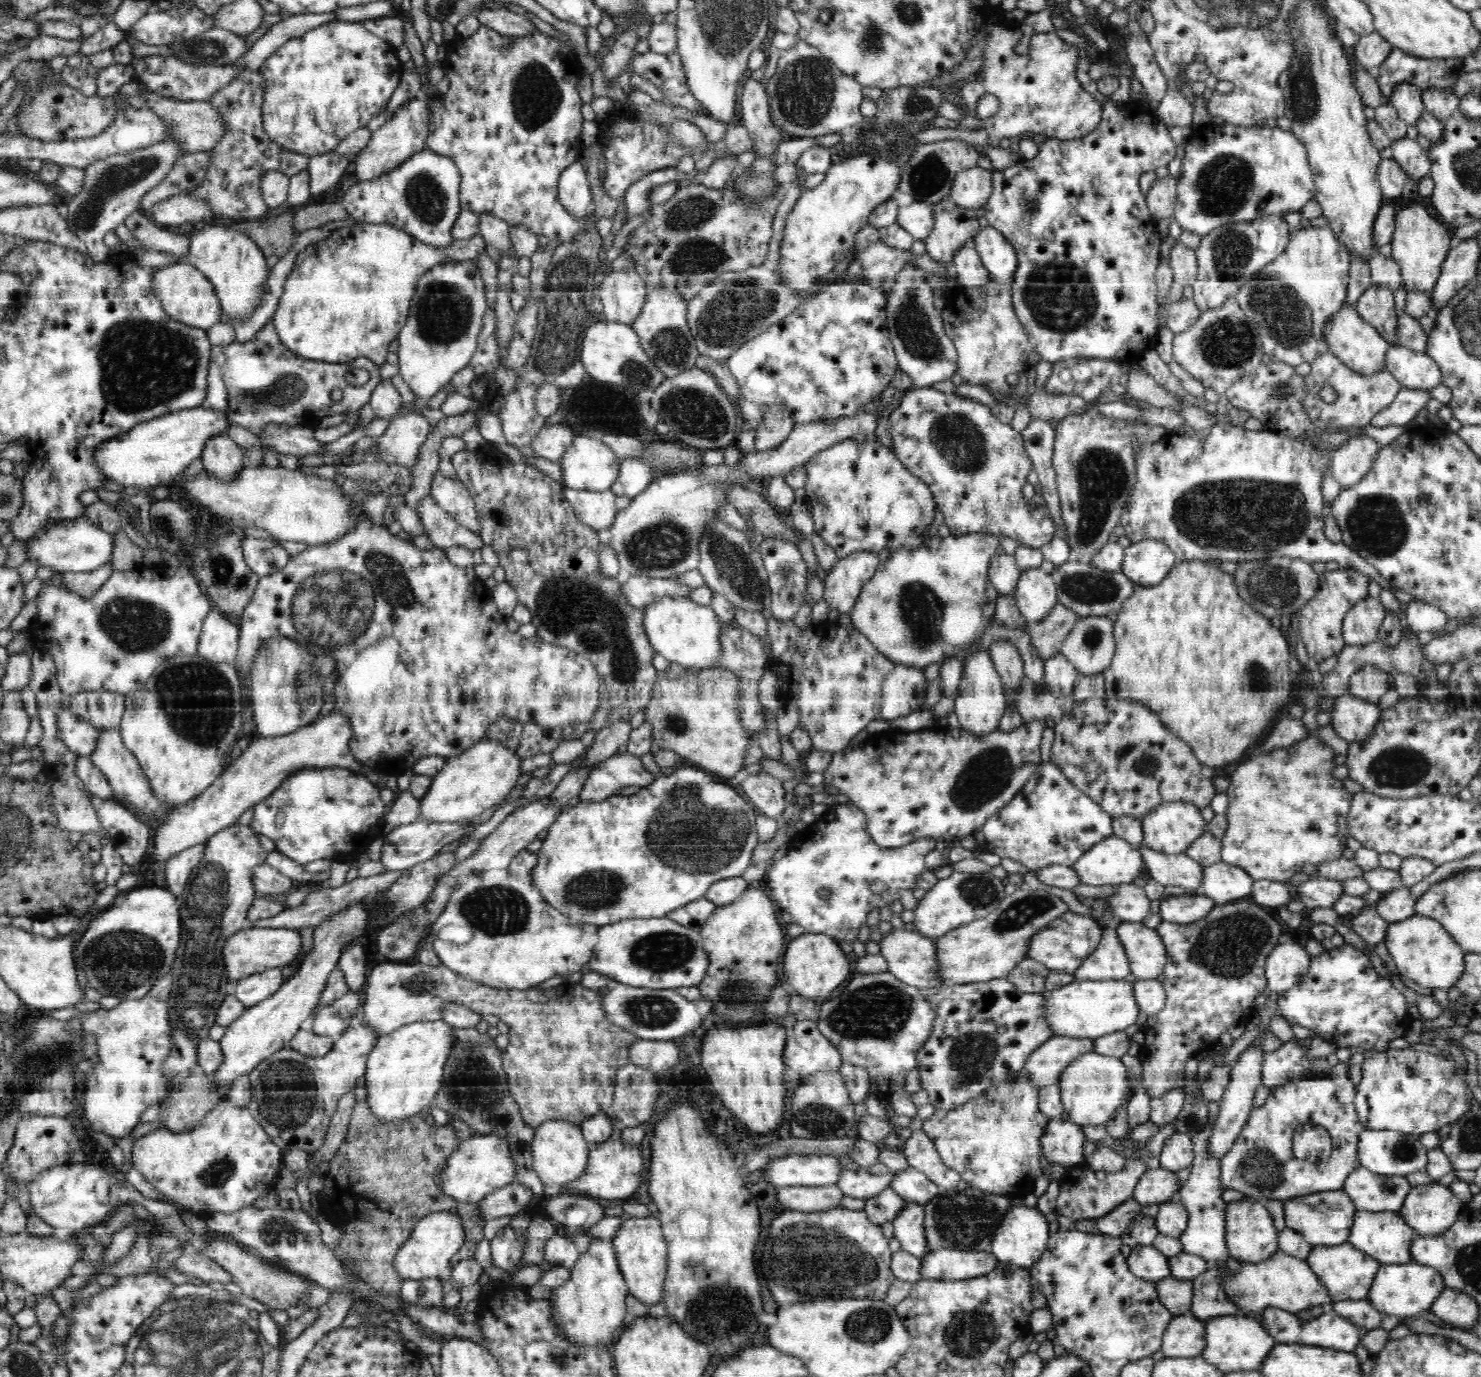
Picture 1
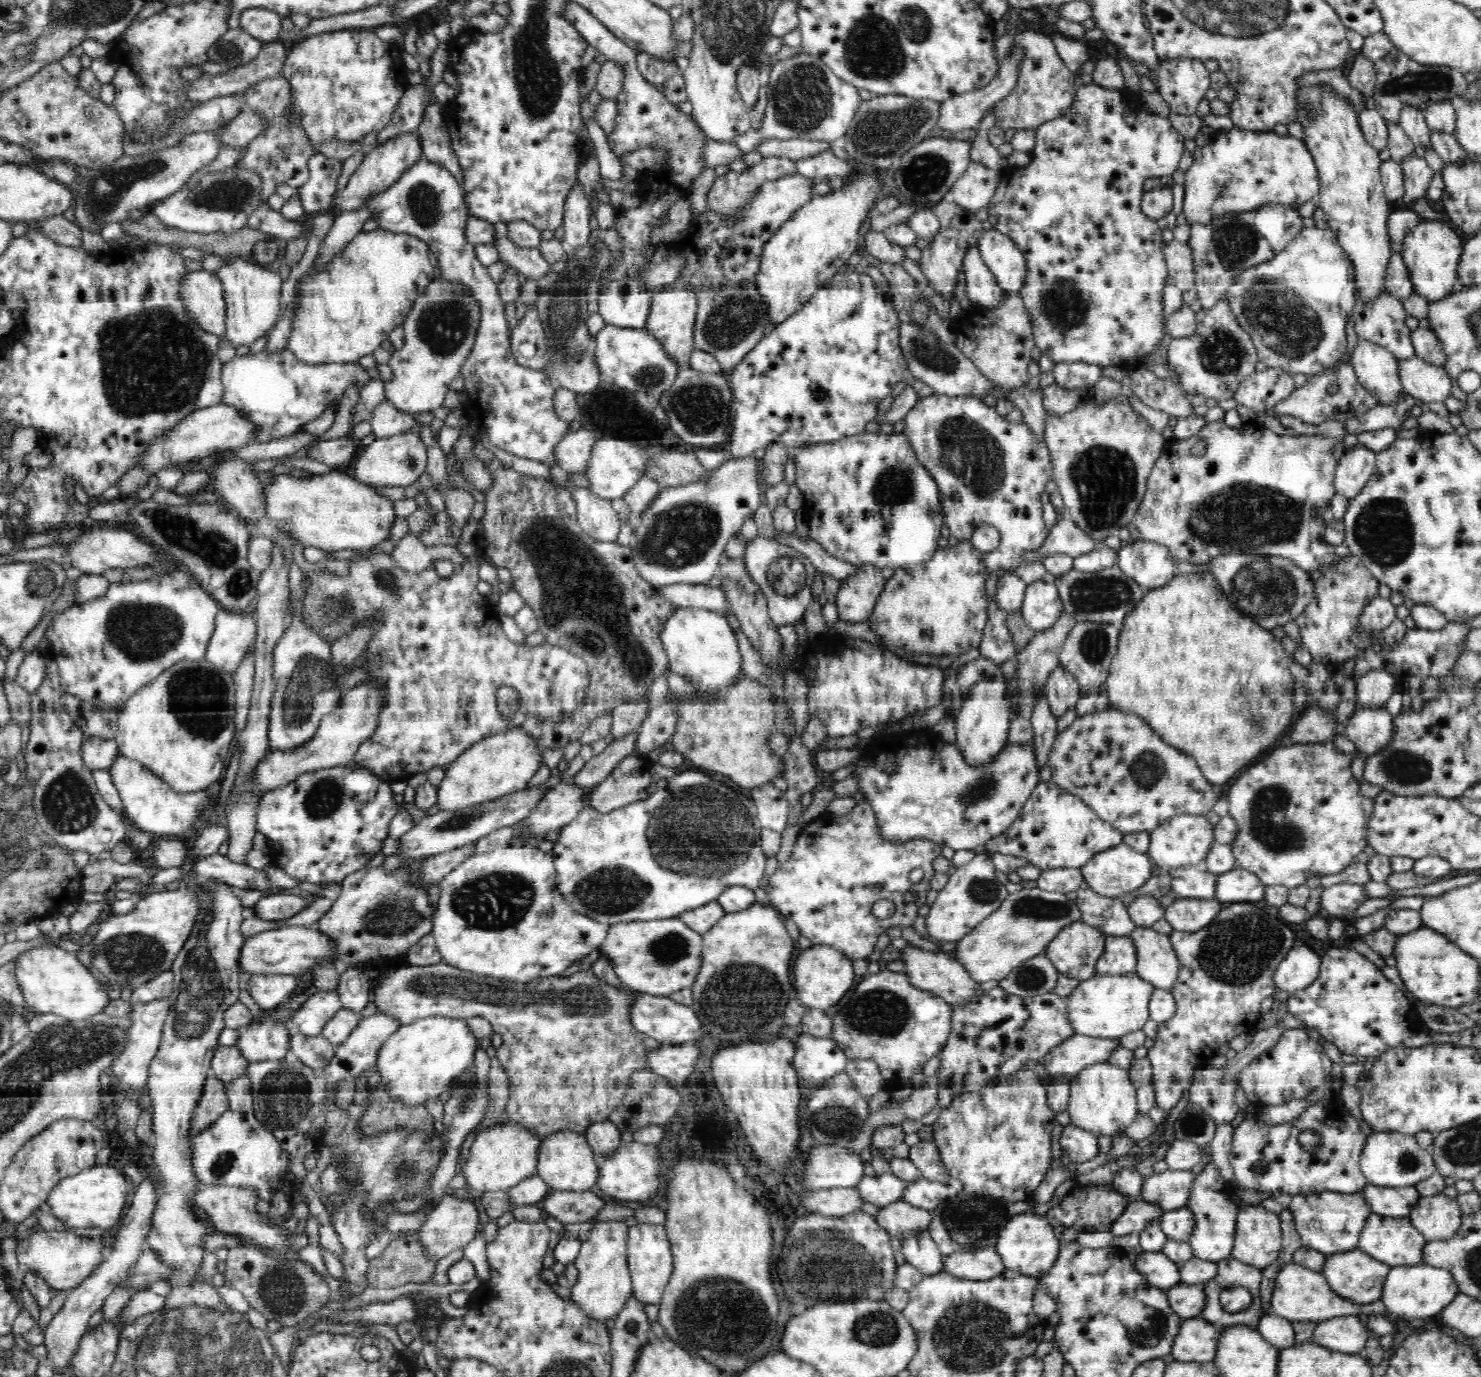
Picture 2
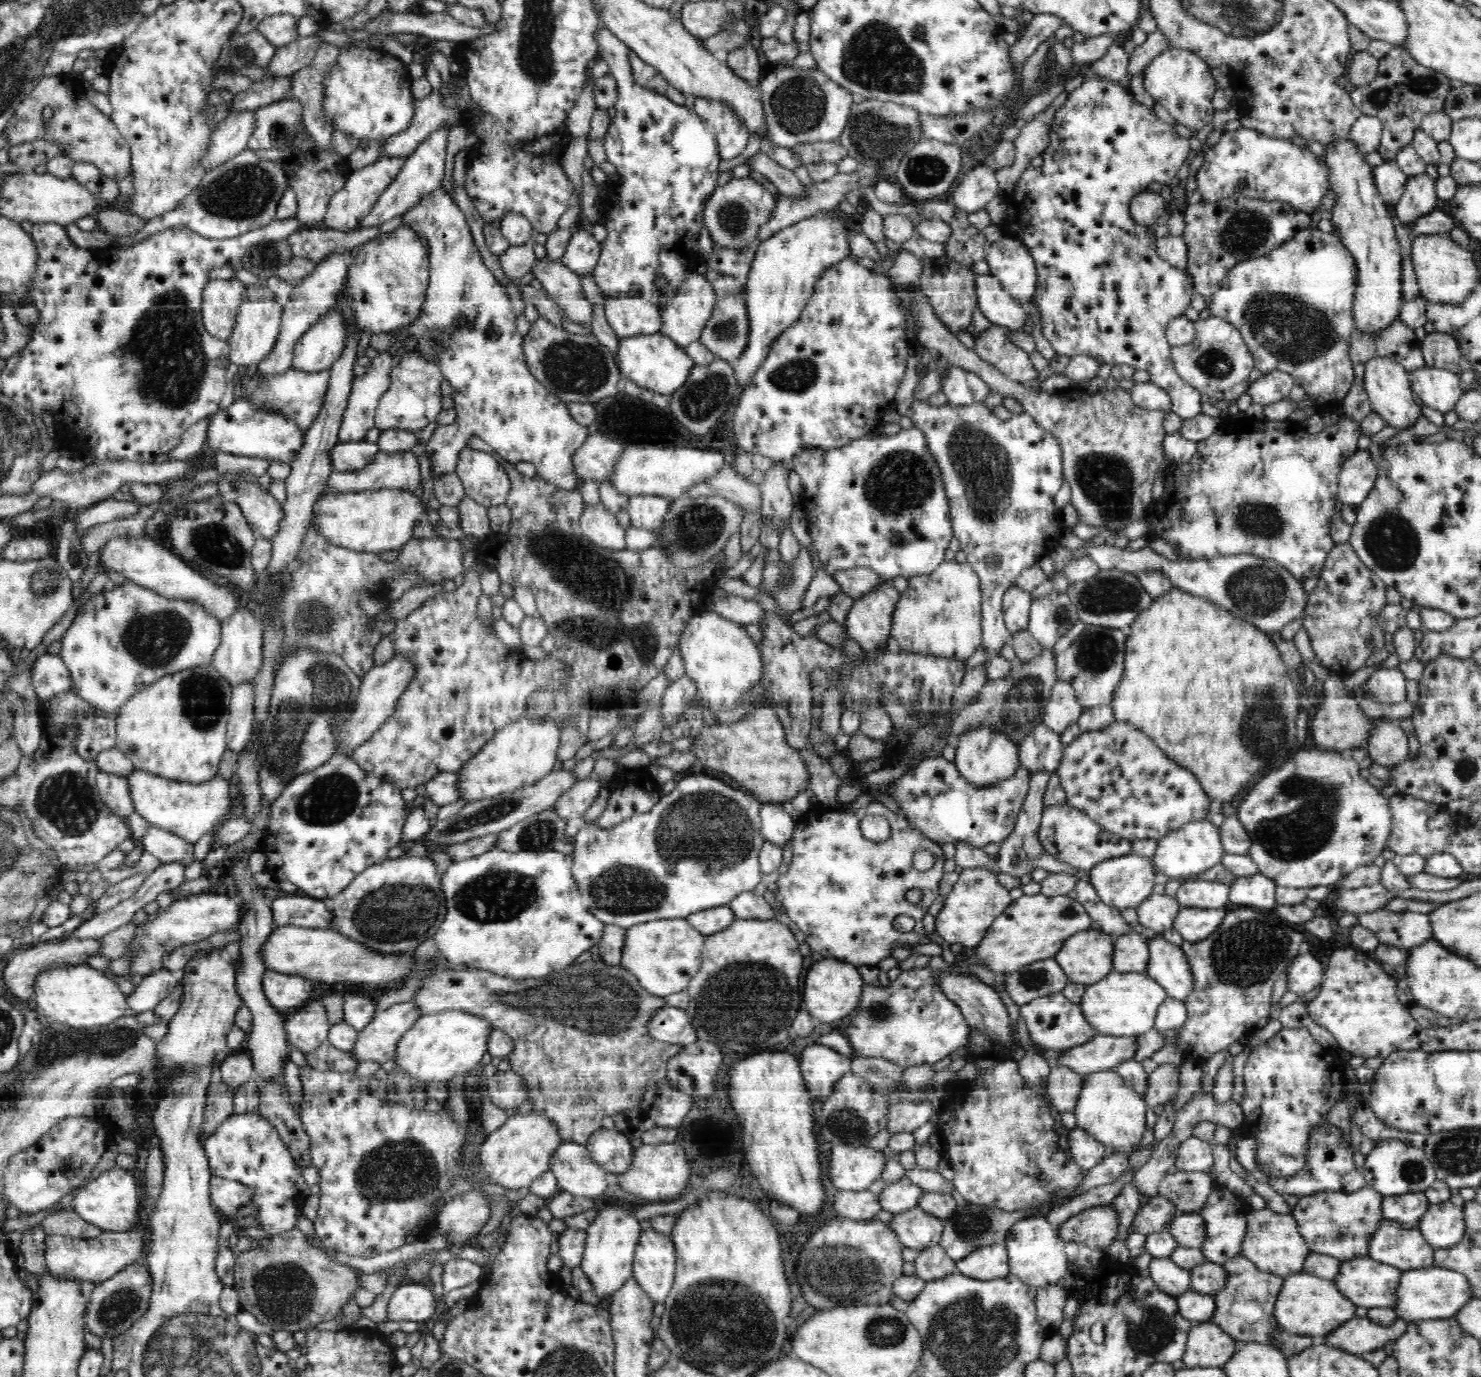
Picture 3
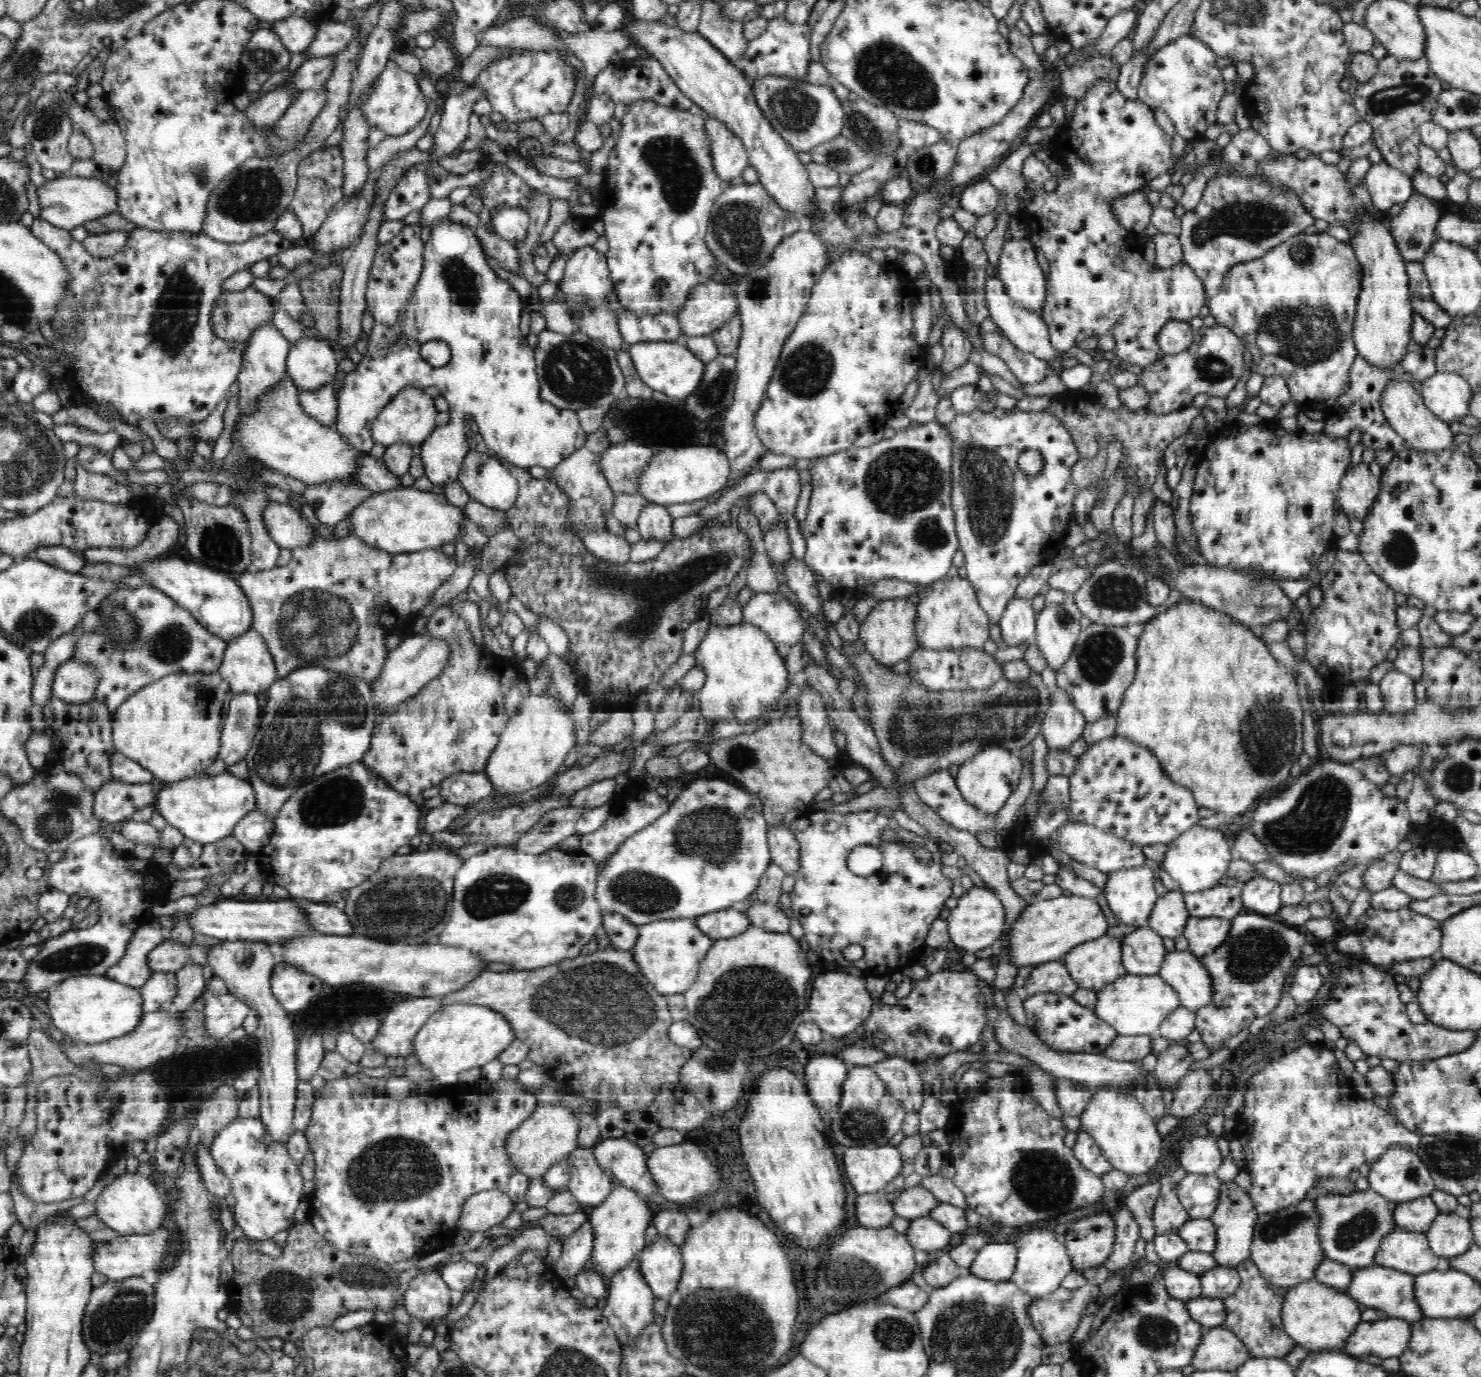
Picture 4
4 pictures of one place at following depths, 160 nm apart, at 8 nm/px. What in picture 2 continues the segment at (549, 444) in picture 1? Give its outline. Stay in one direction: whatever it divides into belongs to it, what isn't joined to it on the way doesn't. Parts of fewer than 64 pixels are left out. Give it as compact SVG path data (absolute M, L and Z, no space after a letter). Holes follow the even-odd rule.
M584 428L570 432L556 448L558 464L568 473L583 473L592 447L599 438Z

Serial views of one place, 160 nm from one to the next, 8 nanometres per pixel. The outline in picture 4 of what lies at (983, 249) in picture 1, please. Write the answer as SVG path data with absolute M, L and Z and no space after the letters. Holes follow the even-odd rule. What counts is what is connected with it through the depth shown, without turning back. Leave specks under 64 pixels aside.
M1011 239L1004 242L1000 262L998 262L998 272L995 272L994 276L998 277L1004 284L1005 292L1017 307L1041 312L1045 306L1048 284L1038 264L1037 251L1027 239Z

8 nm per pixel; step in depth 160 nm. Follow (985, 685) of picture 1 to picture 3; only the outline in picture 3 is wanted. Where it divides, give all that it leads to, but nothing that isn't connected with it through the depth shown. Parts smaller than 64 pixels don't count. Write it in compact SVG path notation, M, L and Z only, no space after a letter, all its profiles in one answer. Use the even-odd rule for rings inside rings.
M977 729L967 732L962 739L958 740L959 743L955 746L957 748L955 766L966 782L975 786L984 788L984 786L998 784L998 782L1010 778L1020 766L1019 746L1006 735L998 735L996 731L988 731L988 729Z

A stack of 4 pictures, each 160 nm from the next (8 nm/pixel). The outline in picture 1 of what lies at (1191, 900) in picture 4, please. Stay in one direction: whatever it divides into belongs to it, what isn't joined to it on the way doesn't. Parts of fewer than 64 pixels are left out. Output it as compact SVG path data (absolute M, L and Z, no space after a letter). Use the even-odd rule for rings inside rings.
M1143 843L1138 850L1143 857L1144 872L1158 884L1181 886L1188 891L1198 890L1202 886L1203 866L1196 860L1187 855L1161 855Z

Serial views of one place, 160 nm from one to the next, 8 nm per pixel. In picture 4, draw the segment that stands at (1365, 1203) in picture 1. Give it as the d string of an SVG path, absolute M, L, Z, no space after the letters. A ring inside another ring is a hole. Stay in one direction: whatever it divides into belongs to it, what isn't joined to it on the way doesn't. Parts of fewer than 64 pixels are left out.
M1424 1196L1412 1202L1396 1203L1395 1222L1400 1230L1425 1234L1440 1214L1431 1196Z

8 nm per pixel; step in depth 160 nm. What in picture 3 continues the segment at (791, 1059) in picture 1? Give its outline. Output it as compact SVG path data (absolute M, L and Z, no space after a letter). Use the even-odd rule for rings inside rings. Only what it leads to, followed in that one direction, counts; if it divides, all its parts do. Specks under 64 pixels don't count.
M816 1042L806 1046L799 1057L799 1067L809 1093L828 1098L835 1090L840 1076L851 1071L850 1057Z

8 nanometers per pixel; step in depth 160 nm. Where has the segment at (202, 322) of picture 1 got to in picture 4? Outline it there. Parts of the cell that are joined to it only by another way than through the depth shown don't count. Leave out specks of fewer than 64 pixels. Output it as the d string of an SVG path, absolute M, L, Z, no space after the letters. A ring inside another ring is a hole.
M253 287L242 292L221 292L211 312L211 327L224 340L248 342L256 328L271 324L272 310L270 314L262 314L268 300L267 295Z

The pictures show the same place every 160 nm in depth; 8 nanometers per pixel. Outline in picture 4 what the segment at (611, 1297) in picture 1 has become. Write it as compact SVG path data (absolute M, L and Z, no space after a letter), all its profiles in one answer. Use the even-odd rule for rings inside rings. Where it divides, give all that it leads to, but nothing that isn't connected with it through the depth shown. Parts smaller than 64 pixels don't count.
M615 1183L613 1192L604 1200L604 1203L594 1207L588 1221L594 1229L594 1250L592 1250L591 1259L596 1267L596 1272L606 1281L640 1255L646 1247L644 1236L655 1218L647 1201L634 1190Z

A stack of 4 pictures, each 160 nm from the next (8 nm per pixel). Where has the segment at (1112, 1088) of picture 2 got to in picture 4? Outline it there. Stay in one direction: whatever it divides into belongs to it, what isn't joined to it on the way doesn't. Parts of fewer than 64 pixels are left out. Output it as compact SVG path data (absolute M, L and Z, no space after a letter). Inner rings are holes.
M1112 1090L1093 1092L1088 1108L1079 1116L1079 1119L1080 1130L1092 1136L1102 1149L1104 1156L1112 1163L1112 1167L1130 1176L1136 1176L1136 1174L1148 1172L1160 1160L1162 1138L1158 1134L1156 1122L1148 1115L1134 1094L1128 1095L1125 1092Z

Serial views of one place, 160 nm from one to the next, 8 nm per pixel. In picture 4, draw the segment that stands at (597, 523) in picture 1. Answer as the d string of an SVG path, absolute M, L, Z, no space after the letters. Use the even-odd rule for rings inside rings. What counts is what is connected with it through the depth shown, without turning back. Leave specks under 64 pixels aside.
M596 531L587 533L583 543L588 551L598 558L606 559L612 564L624 564L629 560L631 544L626 541L624 535L612 534L612 532Z

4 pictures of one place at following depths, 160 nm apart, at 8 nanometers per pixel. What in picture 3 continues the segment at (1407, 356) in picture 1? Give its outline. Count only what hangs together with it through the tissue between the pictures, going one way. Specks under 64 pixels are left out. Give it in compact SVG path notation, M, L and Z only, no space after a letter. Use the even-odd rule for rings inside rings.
M1418 368L1410 374L1411 389L1416 392L1422 405L1444 414L1454 410L1456 402L1464 393L1460 387L1460 376L1436 368Z

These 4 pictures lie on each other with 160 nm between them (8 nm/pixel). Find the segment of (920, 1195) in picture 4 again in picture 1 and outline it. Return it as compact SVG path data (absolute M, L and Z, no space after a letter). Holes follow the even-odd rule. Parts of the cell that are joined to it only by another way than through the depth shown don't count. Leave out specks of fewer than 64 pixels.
M849 1166L839 1174L836 1186L842 1189L846 1197L863 1201L882 1194L884 1188L890 1188L893 1173L872 1174L867 1169L852 1170Z

